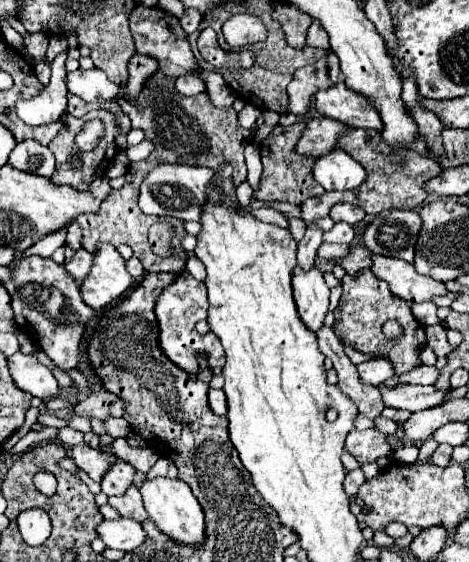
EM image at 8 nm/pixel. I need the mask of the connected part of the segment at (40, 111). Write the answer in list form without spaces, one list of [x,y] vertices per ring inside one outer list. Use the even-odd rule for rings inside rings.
[[[60,52],[54,58],[54,62],[50,64],[52,80],[36,98],[16,102],[18,118],[28,126],[44,126],[44,124],[56,122],[60,114],[66,110],[68,88],[66,88],[64,60],[66,60],[66,52]]]

